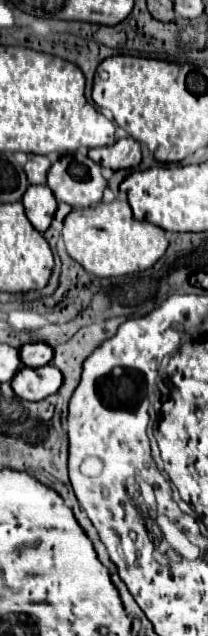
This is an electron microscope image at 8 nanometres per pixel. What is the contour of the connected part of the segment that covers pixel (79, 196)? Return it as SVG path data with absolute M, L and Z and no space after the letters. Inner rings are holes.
M75 152L59 158L49 168L47 186L57 200L73 208L89 208L101 202L107 180L103 178L99 164L85 152Z

